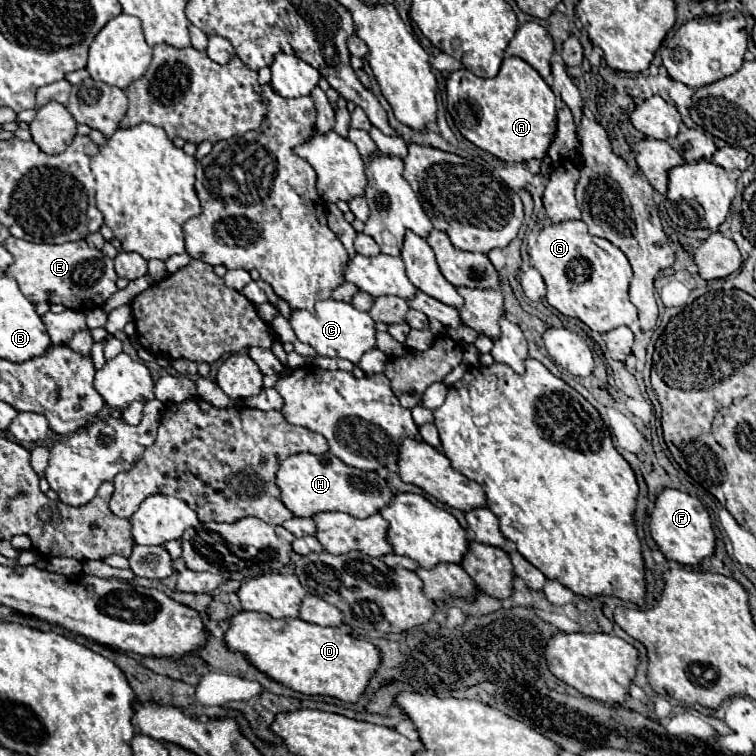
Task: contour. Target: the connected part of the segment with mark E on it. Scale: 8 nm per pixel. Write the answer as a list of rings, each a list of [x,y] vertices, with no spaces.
[[[9,237],[5,249],[15,257],[15,263],[7,271],[7,277],[19,283],[21,293],[31,303],[61,303],[67,309],[87,313],[101,307],[117,291],[117,273],[113,269],[113,259],[105,257],[99,249],[91,249],[85,241],[47,245]]]

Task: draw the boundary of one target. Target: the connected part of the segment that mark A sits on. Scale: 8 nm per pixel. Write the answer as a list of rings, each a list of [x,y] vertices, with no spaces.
[[[505,57],[497,77],[481,79],[469,69],[447,77],[447,101],[455,107],[455,125],[473,145],[507,161],[543,159],[557,131],[555,95],[543,77],[523,59]]]

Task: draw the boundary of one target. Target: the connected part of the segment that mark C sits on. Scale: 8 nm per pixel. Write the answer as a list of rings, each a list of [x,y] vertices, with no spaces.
[[[325,299],[315,303],[315,313],[309,311],[293,311],[291,327],[301,343],[307,343],[315,349],[317,355],[325,357],[341,357],[349,359],[353,365],[359,363],[365,351],[375,347],[375,321],[367,311],[359,311],[343,301]]]

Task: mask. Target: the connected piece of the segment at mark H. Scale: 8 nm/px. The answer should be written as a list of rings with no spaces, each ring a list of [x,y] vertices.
[[[299,453],[285,459],[277,471],[277,485],[281,489],[281,501],[285,507],[297,517],[313,517],[321,511],[341,511],[359,519],[371,517],[387,507],[395,493],[391,491],[385,479],[379,479],[377,473],[357,471],[355,467],[345,467],[333,455],[313,455],[313,453]]]

